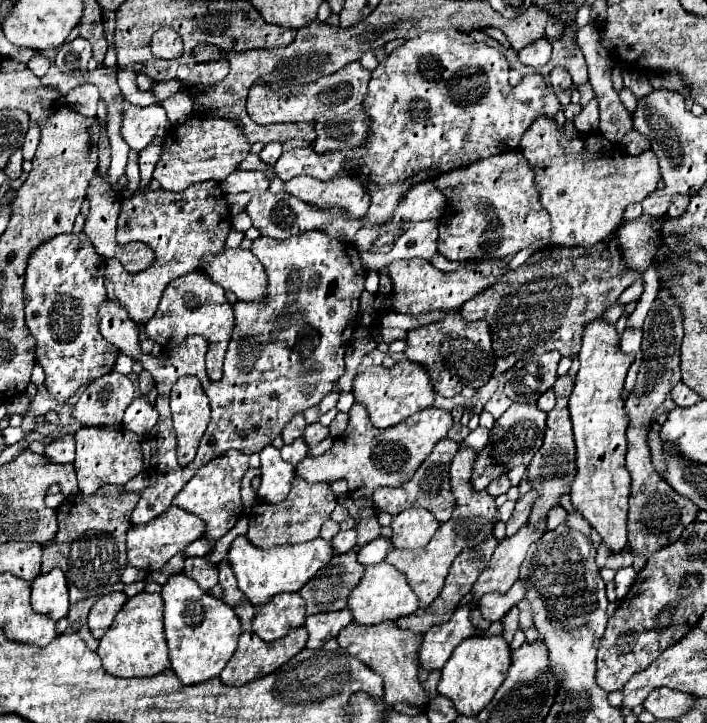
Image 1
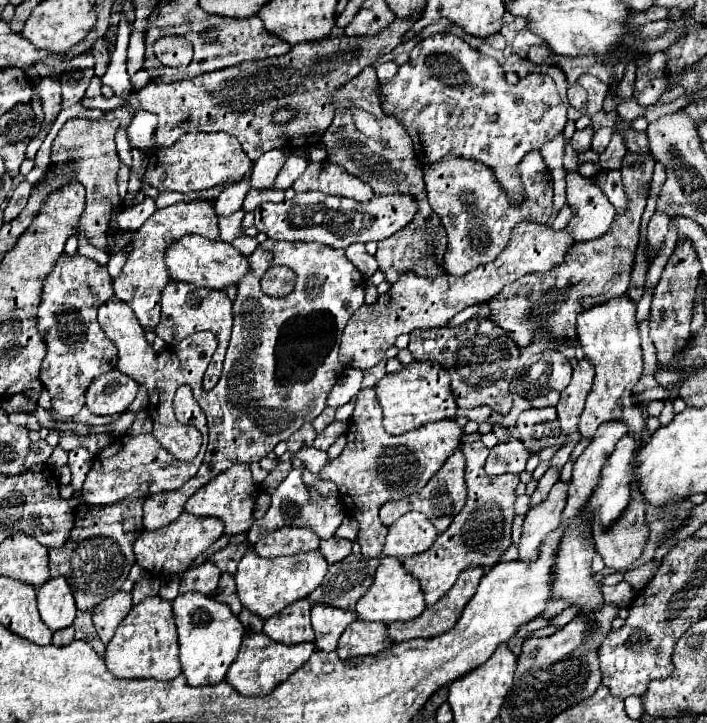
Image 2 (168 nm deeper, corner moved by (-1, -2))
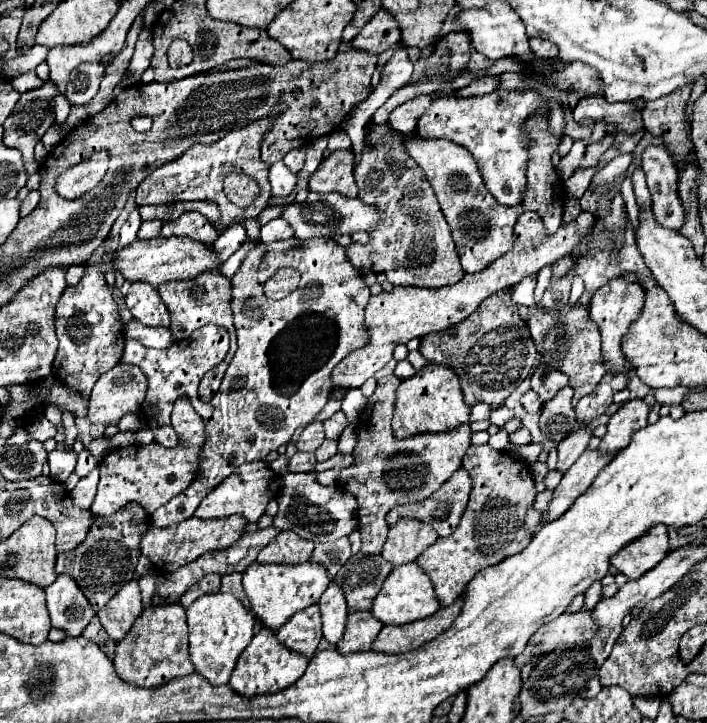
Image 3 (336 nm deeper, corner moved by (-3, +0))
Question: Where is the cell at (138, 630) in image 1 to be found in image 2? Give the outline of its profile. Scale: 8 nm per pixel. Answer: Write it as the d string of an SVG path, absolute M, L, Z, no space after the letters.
M152 596L136 604L126 620L118 626L114 638L106 646L106 666L116 678L156 678L156 680L172 680L176 678L180 668L180 650L178 650L178 634L174 624L172 604L162 600L160 596Z

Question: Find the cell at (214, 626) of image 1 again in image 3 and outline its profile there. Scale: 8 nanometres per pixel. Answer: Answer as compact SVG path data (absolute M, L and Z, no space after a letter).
M204 594L186 608L190 628L190 660L212 686L228 684L234 664L254 636L254 616L232 594Z

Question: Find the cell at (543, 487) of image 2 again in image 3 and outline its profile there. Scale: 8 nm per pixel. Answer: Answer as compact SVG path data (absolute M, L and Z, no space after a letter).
M586 424L576 434L568 436L566 440L562 440L558 444L558 464L556 464L556 470L560 474L564 474L578 460L578 456L586 450L590 436L592 436L592 432L590 432L590 428Z

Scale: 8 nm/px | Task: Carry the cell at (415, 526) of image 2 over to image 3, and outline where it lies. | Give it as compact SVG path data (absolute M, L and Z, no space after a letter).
M404 518L390 526L382 556L394 566L414 562L436 540L438 534L430 524L416 518Z

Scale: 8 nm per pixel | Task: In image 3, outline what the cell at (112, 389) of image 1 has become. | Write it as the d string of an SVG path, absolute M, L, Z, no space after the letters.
M116 364L100 376L88 400L88 420L94 424L116 424L126 412L140 410L146 396L146 376L138 366Z

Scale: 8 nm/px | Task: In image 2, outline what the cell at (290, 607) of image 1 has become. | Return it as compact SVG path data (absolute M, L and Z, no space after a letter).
M298 600L284 608L282 614L272 616L264 622L264 634L280 644L302 644L314 642L314 630L310 624L310 608L308 600Z

